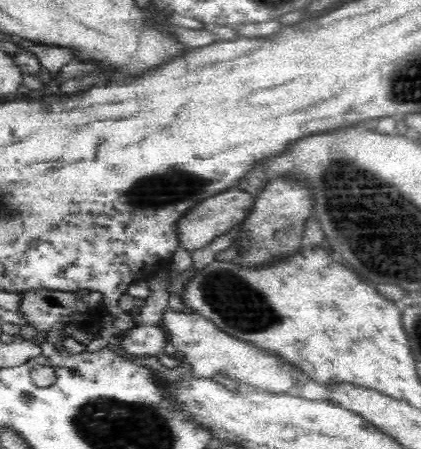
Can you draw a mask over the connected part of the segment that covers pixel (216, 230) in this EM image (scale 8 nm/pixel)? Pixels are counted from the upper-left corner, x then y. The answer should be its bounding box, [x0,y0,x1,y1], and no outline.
[177,187,256,252]

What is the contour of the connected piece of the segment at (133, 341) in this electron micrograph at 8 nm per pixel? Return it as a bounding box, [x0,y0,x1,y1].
[113,325,168,356]

